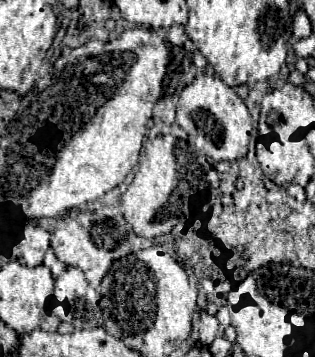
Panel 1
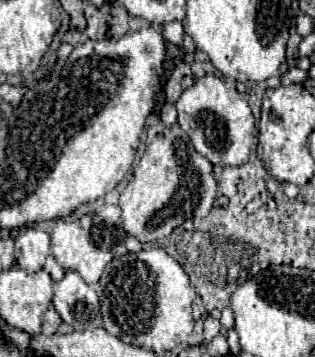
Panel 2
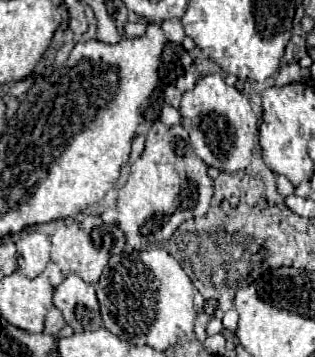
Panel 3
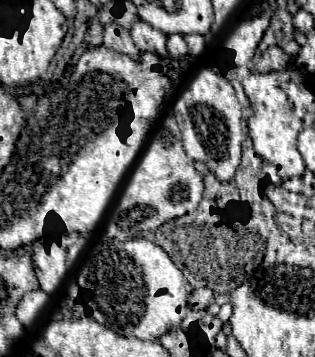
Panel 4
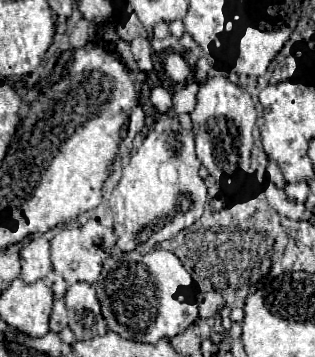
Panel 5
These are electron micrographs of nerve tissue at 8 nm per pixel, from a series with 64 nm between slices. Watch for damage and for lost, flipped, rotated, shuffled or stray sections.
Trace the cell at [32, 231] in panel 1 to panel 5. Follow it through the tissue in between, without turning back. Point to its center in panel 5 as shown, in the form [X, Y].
[35, 255]

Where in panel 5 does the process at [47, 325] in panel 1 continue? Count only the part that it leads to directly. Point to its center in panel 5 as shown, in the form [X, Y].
[59, 316]

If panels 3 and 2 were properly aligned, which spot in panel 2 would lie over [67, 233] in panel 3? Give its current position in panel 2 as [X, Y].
[67, 233]

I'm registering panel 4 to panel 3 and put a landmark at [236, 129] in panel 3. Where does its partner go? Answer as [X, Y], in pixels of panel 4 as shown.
[224, 121]

